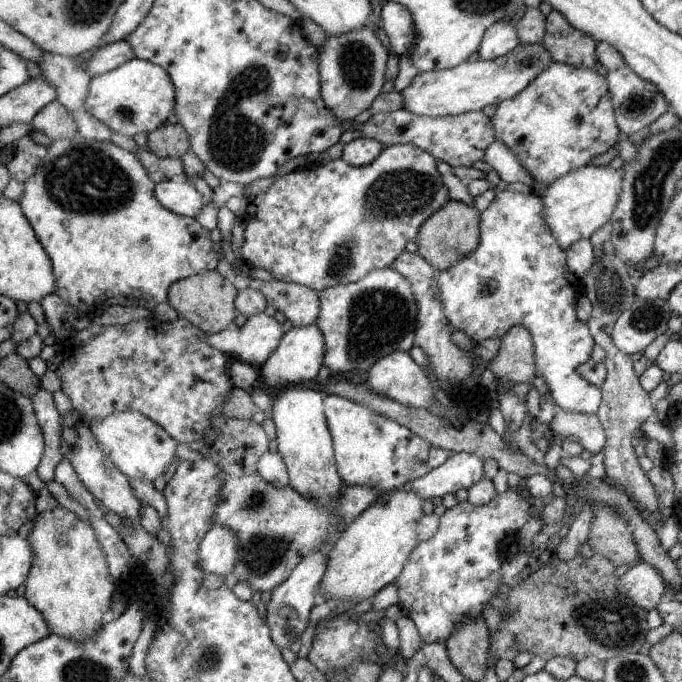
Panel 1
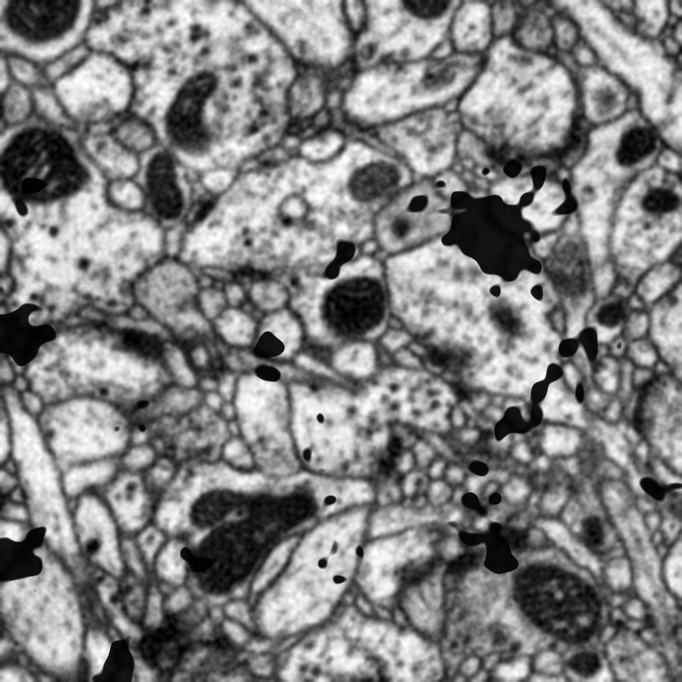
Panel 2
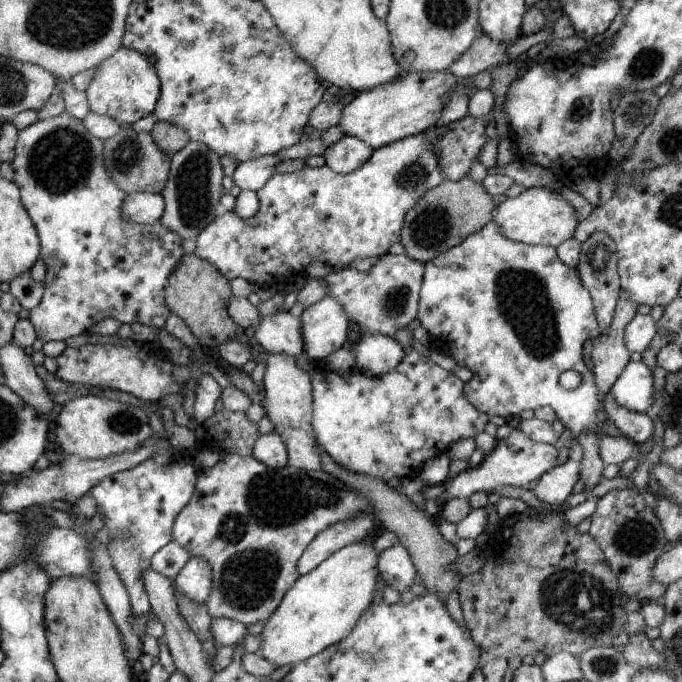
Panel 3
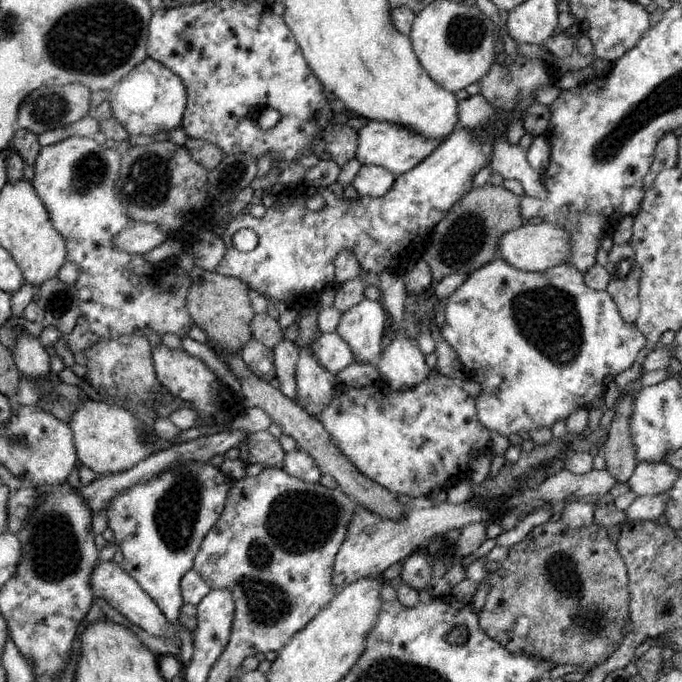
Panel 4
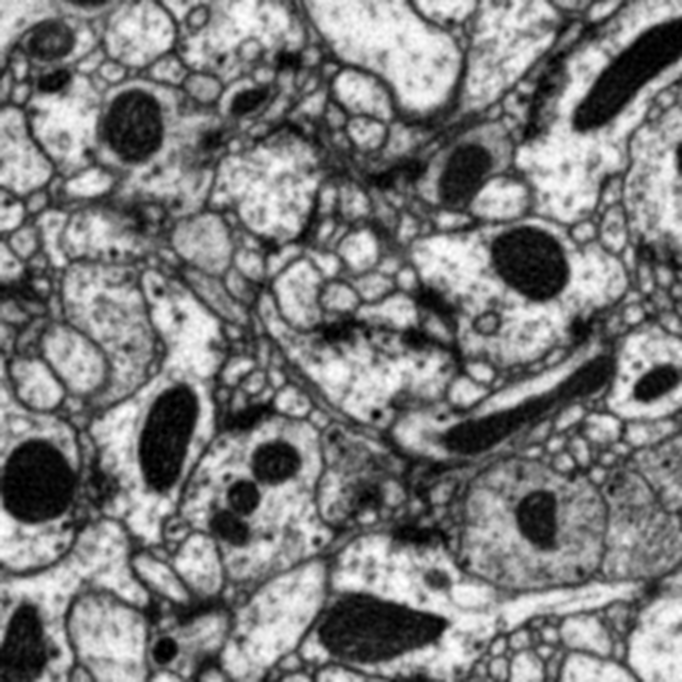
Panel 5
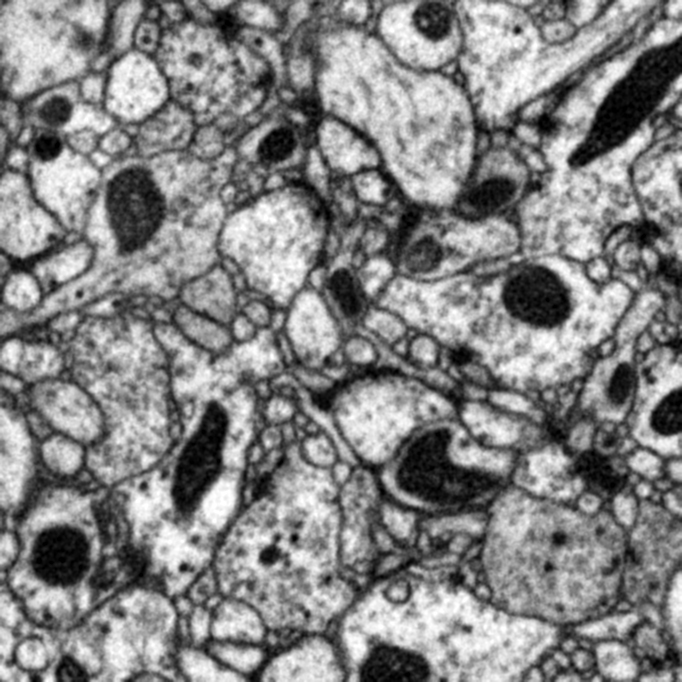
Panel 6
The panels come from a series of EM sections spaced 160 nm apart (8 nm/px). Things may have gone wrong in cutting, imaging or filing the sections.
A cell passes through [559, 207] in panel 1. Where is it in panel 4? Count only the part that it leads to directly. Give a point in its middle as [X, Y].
[532, 248]

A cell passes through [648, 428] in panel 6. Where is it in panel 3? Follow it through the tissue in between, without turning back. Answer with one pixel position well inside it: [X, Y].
[633, 391]

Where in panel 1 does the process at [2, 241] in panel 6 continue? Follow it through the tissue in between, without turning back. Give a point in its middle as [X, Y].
[20, 268]

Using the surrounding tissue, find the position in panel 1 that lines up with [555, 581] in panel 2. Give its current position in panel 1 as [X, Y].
[586, 587]

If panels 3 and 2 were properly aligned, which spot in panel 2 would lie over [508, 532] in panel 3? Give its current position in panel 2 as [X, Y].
[476, 526]

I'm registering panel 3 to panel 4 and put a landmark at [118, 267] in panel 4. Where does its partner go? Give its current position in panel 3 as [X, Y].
[88, 248]

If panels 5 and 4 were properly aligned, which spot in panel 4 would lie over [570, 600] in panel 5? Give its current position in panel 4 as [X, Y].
[588, 652]

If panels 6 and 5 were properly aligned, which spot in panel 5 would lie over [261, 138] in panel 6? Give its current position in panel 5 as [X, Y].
[262, 81]

